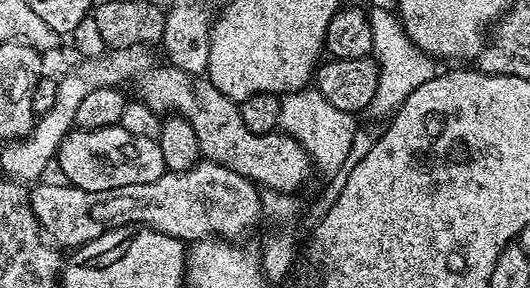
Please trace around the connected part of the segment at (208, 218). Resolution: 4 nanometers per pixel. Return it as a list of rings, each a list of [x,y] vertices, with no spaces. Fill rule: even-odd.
[[[201,159],[200,163],[185,172],[165,171],[164,176],[154,178],[154,182],[138,182],[138,186],[118,186],[114,190],[82,190],[73,188],[67,182],[44,183],[37,183],[31,189],[32,213],[36,215],[43,235],[50,238],[51,243],[61,249],[75,250],[81,244],[97,240],[98,237],[110,230],[129,226],[152,228],[155,232],[170,234],[185,242],[209,238],[236,242],[244,238],[240,236],[246,235],[260,220],[261,189],[242,174],[221,164],[216,164],[212,160]]]

